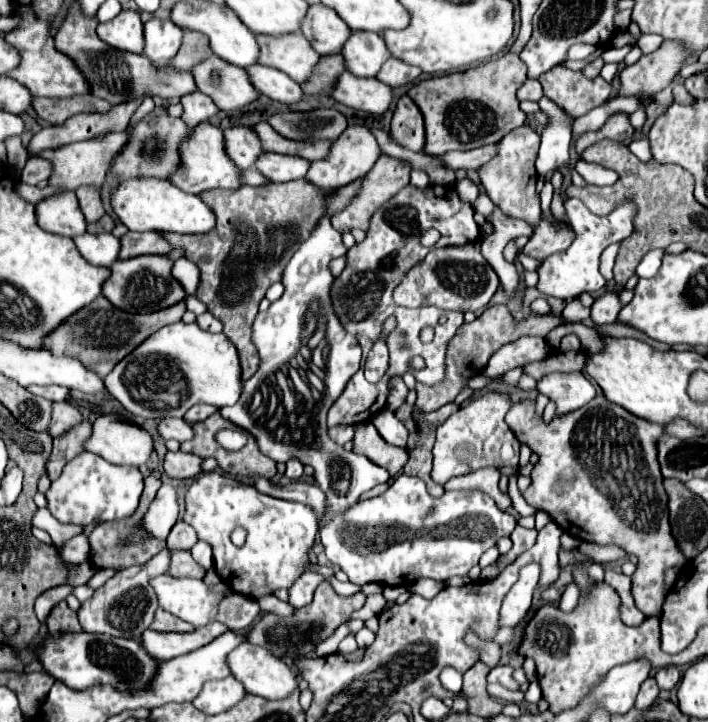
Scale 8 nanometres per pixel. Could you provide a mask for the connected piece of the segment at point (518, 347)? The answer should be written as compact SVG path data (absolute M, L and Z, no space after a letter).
M524 336L512 344L502 346L484 368L484 376L504 376L508 370L524 366L526 362L534 360L546 360L550 352L546 350L546 340L538 336Z

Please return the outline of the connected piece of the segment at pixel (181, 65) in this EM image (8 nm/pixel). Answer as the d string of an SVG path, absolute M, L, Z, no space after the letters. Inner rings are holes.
M184 32L182 48L168 66L174 66L176 70L192 70L194 64L206 60L208 56L212 56L212 50L206 42L206 36L200 32Z

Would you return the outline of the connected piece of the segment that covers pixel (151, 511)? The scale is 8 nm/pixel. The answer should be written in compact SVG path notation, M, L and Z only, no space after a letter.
M162 484L162 488L158 490L154 502L150 504L146 516L142 518L140 528L148 536L154 536L156 540L166 540L170 528L178 520L178 512L180 512L180 508L178 508L176 488L170 484Z

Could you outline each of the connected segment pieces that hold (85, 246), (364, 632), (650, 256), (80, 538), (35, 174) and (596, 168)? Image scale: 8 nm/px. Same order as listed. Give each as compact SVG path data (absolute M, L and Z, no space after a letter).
M84 232L82 236L74 236L72 240L74 240L78 252L82 254L82 258L94 266L112 266L112 262L118 260L120 240L112 234Z
M366 626L362 628L362 630L358 630L356 632L356 642L358 642L358 648L368 648L372 642L374 642L374 632L372 630L368 630Z
M650 250L646 256L644 256L644 260L638 264L638 274L640 276L654 276L656 272L658 272L658 268L660 268L660 260L662 260L662 256L664 256L664 250Z
M86 534L74 536L62 548L62 558L66 562L74 562L74 564L82 564L84 560L88 560L88 554L90 554L90 544L88 544L88 536Z
M28 158L24 170L22 170L22 182L36 186L38 182L46 180L52 174L52 164L48 160L32 160Z
M578 160L576 172L586 180L586 184L592 184L592 186L610 186L618 180L618 174L614 174L612 170L600 166L600 164L584 162L584 160Z

